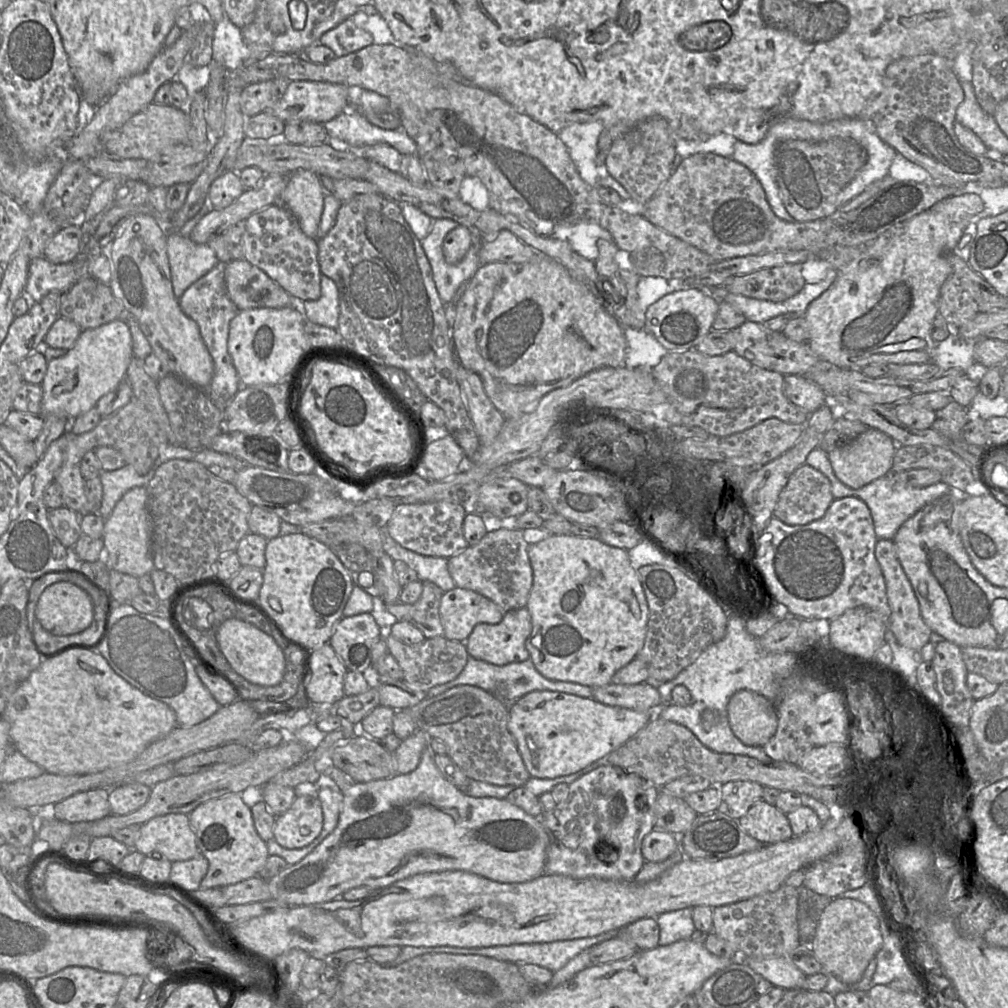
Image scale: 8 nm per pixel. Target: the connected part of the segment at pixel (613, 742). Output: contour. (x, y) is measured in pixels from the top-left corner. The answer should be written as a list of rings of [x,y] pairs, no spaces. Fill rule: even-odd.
[[[536,690],[509,704],[508,730],[532,778],[554,779],[576,773],[639,733],[655,712],[638,712],[559,691]]]

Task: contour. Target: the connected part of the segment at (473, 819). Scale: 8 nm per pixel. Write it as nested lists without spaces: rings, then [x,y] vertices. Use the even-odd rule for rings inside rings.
[[[428,744],[423,750],[417,768],[407,774],[395,774],[392,777],[374,780],[370,782],[355,782],[349,775],[336,767],[329,767],[324,775],[331,778],[340,789],[343,795],[342,811],[336,828],[308,855],[299,862],[288,865],[280,873],[267,881],[272,899],[282,901],[289,906],[303,906],[316,903],[323,903],[340,898],[346,891],[366,886],[371,889],[382,889],[390,886],[398,880],[408,878],[420,873],[442,872],[448,870],[461,870],[475,873],[485,878],[502,883],[522,883],[533,880],[544,874],[546,862],[546,850],[549,845],[549,836],[542,825],[540,818],[527,814],[521,808],[511,804],[508,800],[494,797],[472,797],[458,789],[438,770],[434,762],[435,753]]]

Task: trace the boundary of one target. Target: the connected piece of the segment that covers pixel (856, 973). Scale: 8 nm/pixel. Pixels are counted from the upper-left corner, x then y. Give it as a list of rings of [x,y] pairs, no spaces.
[[[834,898],[820,914],[815,936],[810,946],[823,969],[841,982],[858,982],[883,943],[879,919],[863,902],[851,898]]]

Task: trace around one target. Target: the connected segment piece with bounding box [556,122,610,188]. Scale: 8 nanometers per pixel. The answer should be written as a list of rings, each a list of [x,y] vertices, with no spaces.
[[[586,122],[572,124],[556,133],[566,145],[570,157],[574,162],[580,177],[584,180],[585,183],[593,188],[599,186],[600,179],[610,175],[606,165],[597,166],[595,163],[595,159],[598,154],[598,139],[604,129],[606,128],[601,122]]]

